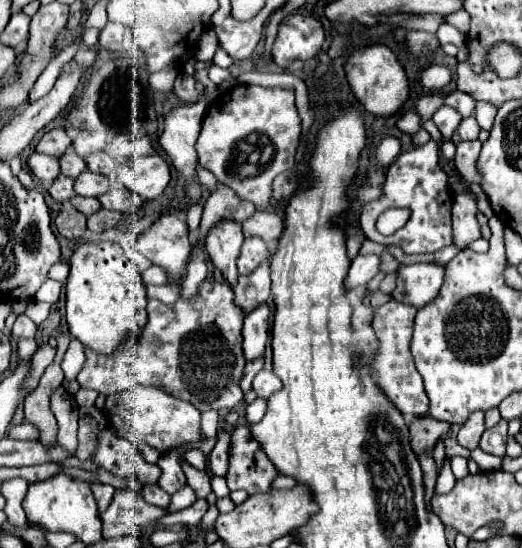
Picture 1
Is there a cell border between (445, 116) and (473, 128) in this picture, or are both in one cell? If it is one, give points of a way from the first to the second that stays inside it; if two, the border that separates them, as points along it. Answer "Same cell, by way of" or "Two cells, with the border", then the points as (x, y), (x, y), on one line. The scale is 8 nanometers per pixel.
Two cells, with the border (452, 141), (453, 136), (455, 135), (455, 132), (457, 131), (457, 128), (459, 127), (461, 120), (463, 119)

